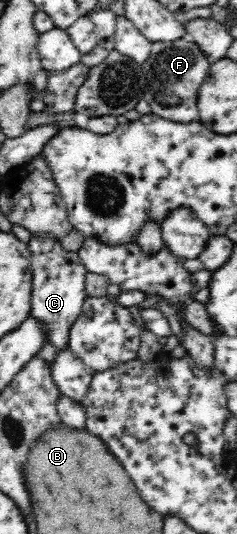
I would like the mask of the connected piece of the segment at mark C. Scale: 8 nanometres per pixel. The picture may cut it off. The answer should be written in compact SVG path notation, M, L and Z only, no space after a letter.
M32 235L27 246L31 253L33 273L30 317L39 323L44 341L56 347L57 351L64 351L69 347L70 329L80 317L87 298L85 279L88 271L78 253L62 250L60 240Z

